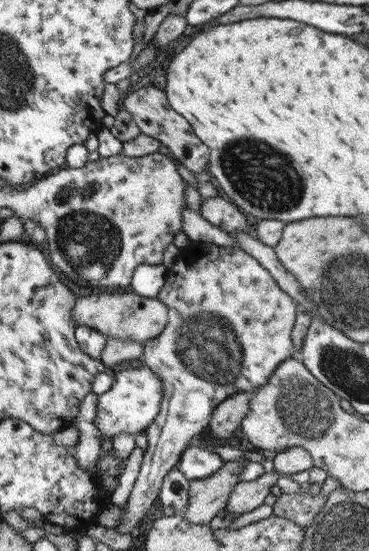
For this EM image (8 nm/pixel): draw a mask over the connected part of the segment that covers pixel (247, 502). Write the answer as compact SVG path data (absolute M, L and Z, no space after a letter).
M278 471L265 472L262 476L251 481L240 481L233 489L226 503L224 511L234 513L236 516L250 512L258 508L264 502L264 498L271 493L272 486L280 478Z

